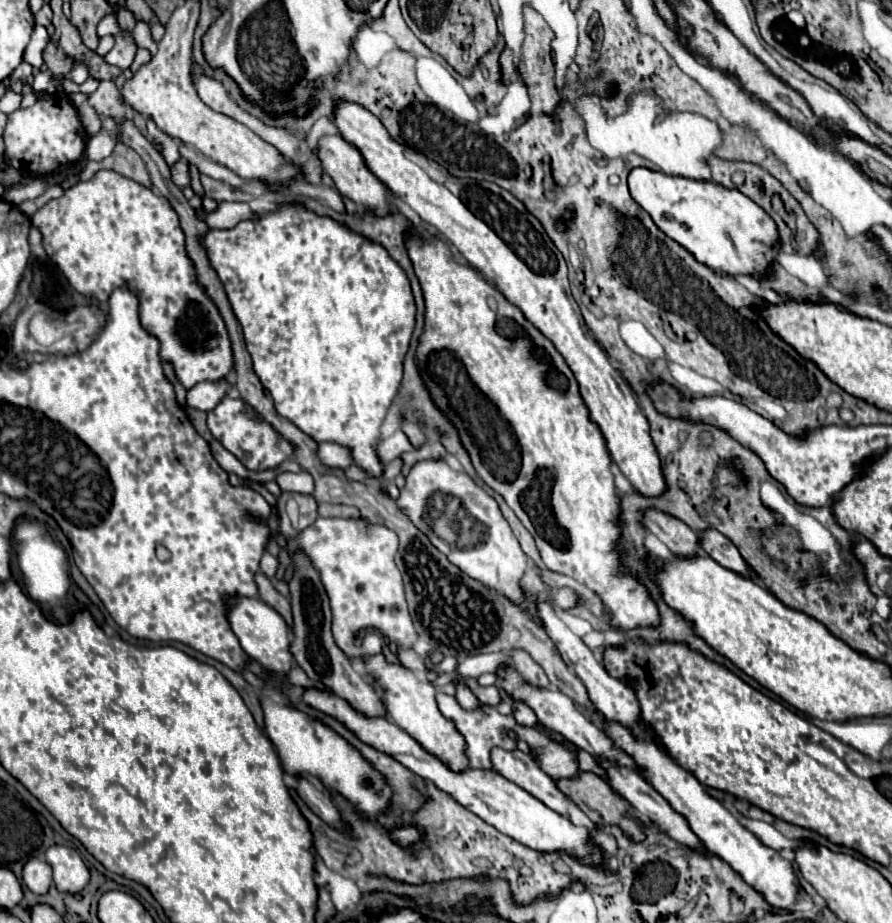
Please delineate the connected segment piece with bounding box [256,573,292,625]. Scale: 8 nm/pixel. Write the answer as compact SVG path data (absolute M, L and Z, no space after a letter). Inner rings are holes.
M262 573L256 575L256 583L258 583L258 591L260 591L260 599L264 603L268 603L270 607L274 607L288 625L292 625L292 613L290 613L290 603L288 599L270 583L268 577L264 577Z

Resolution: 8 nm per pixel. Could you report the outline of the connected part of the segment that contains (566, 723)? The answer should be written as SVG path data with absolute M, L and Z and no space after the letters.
M500 665L498 671L496 671L496 677L498 677L498 687L506 691L506 695L510 695L514 701L522 701L526 703L538 717L538 721L552 729L552 731L558 731L562 733L568 741L572 741L574 745L578 745L580 749L588 751L590 755L604 755L608 759L614 759L616 763L620 765L626 765L626 767L634 767L632 759L628 759L628 755L624 755L622 751L616 751L616 747L612 747L612 743L608 743L608 739L604 739L604 735L600 735L600 729L598 727L592 727L592 723L588 723L588 719L584 719L584 715L580 715L580 711L576 711L576 705L572 699L568 699L564 693L560 693L558 689L546 689L546 687L536 687L536 685L530 685L528 681L524 681L524 677L512 667L512 665Z

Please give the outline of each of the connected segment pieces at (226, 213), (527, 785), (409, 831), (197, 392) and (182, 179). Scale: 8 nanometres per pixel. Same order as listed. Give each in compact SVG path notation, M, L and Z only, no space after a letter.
M224 201L218 205L216 211L204 211L204 209L196 211L196 217L204 221L210 229L216 229L216 227L228 229L228 227L234 227L240 219L252 219L252 215L256 213L248 207L248 203L236 203L236 201L232 203Z
M492 747L490 761L494 771L498 771L502 777L540 799L552 811L568 817L566 797L556 789L554 781L536 765L530 755L522 753L520 749L506 751L502 747Z
M410 825L410 827L404 827L404 829L394 829L394 833L392 833L392 839L394 841L398 841L400 845L412 845L414 841L418 841L418 829L414 827L414 825Z
M226 379L216 382L200 382L192 389L188 389L186 405L192 409L200 409L200 411L212 411L230 389L232 389L232 383Z
M180 159L176 165L174 165L174 169L172 169L172 179L174 179L174 183L182 189L182 187L186 187L186 185L190 185L190 179L188 179L188 163L184 161L184 159Z

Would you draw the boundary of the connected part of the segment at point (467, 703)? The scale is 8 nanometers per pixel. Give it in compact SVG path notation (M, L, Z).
M456 683L456 701L458 701L458 705L462 707L462 709L466 709L466 711L474 711L474 709L478 709L478 707L482 707L482 703L478 701L478 697L472 693L472 689L468 687L468 685L464 685L464 683Z

